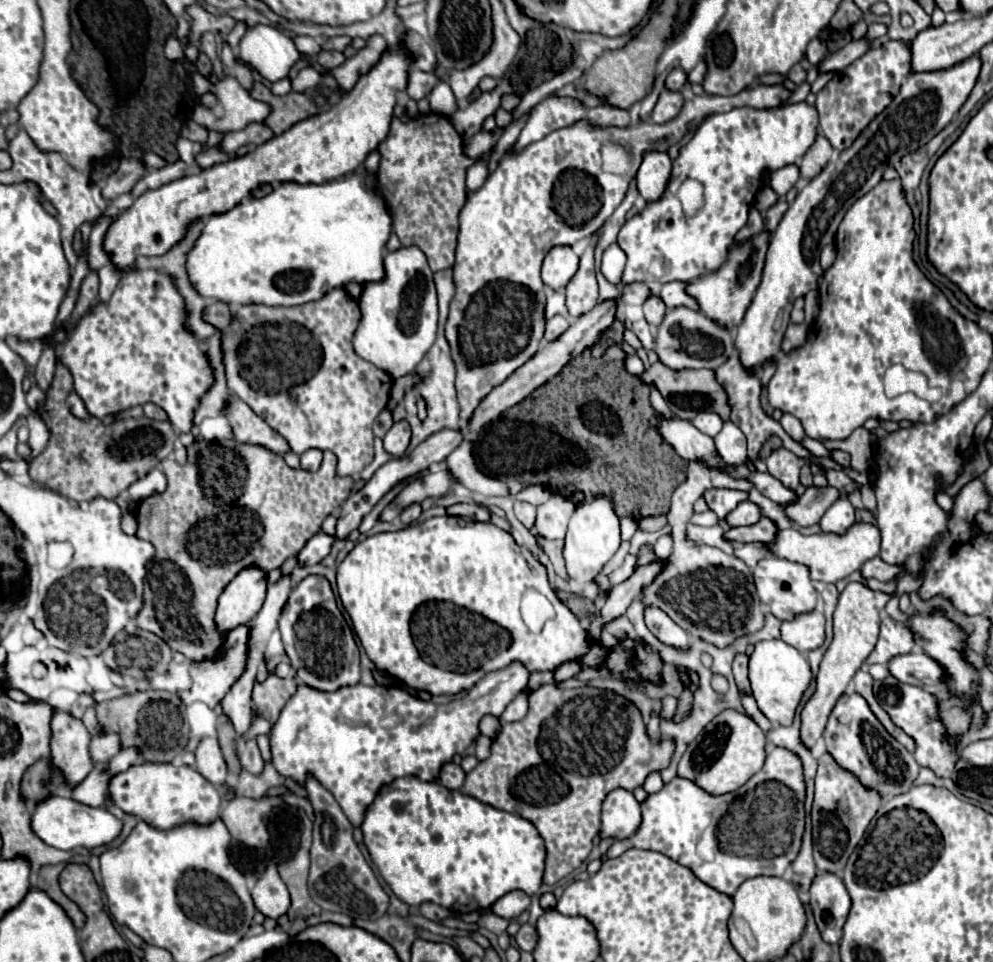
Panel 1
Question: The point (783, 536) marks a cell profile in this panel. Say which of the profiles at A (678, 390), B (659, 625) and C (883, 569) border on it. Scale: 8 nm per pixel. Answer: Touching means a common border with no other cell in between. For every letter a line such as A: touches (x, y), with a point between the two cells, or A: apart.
A: apart
B: apart
C: touches (867, 560)

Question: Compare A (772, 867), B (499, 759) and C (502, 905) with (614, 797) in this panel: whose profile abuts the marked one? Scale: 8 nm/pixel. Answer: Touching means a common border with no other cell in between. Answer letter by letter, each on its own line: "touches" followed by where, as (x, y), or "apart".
A: touches (637, 826)
B: touches (604, 799)
C: apart

